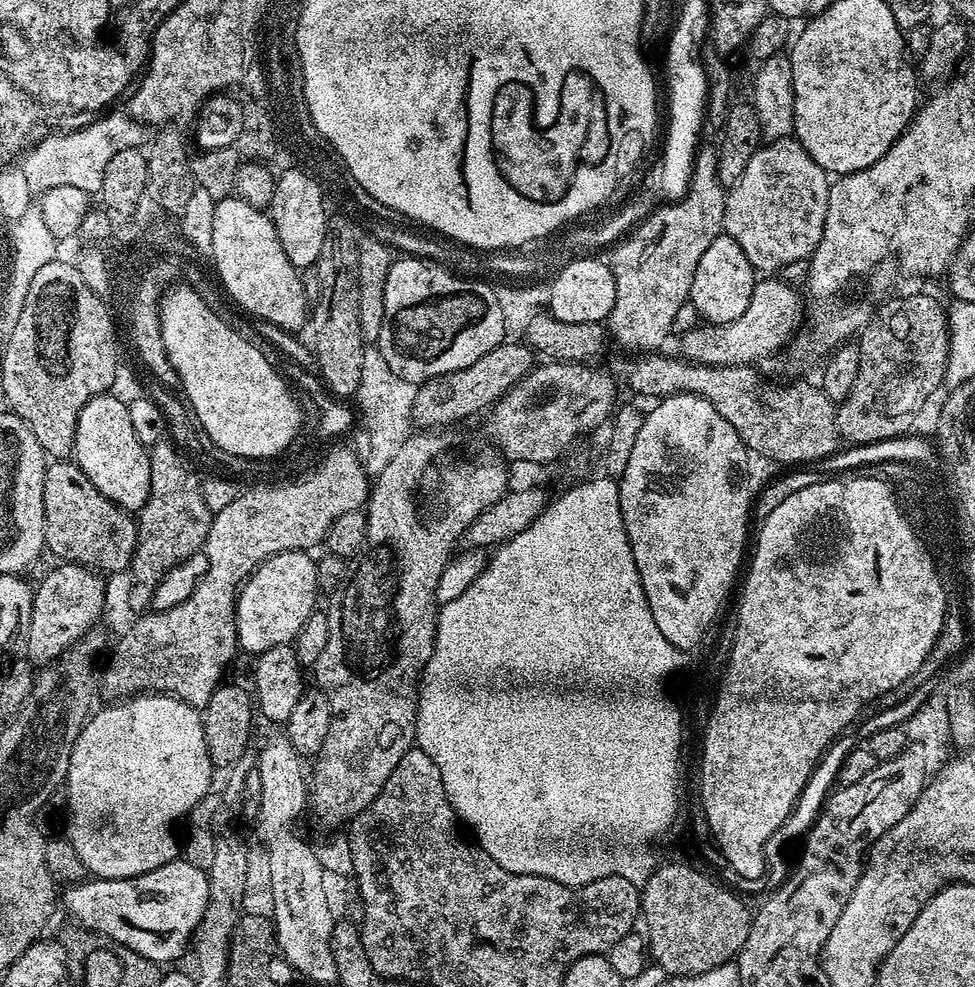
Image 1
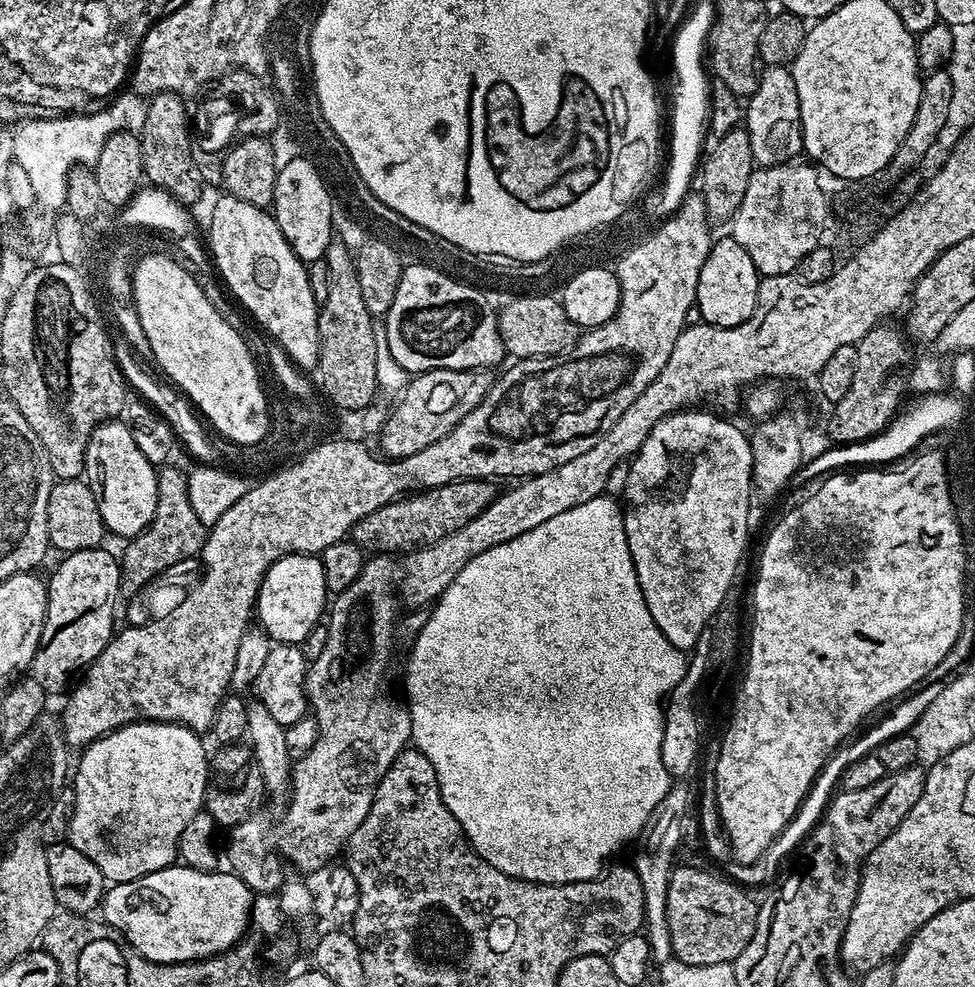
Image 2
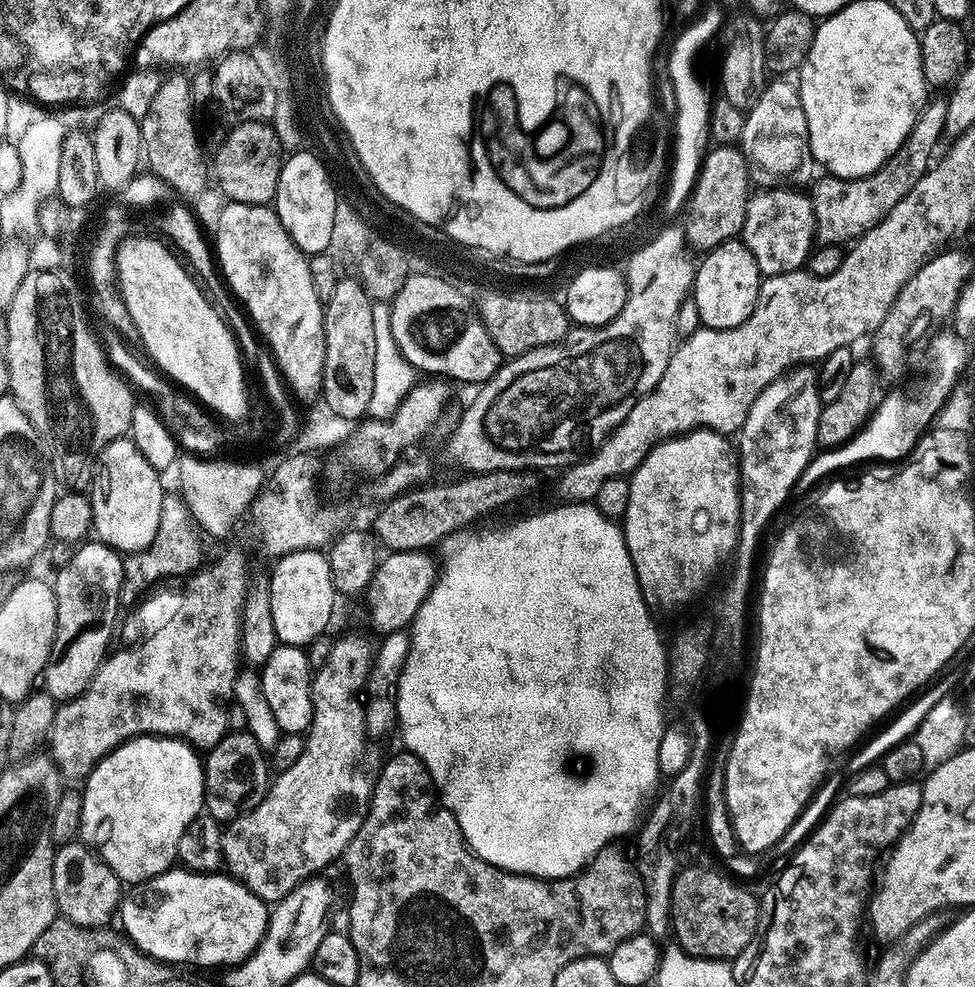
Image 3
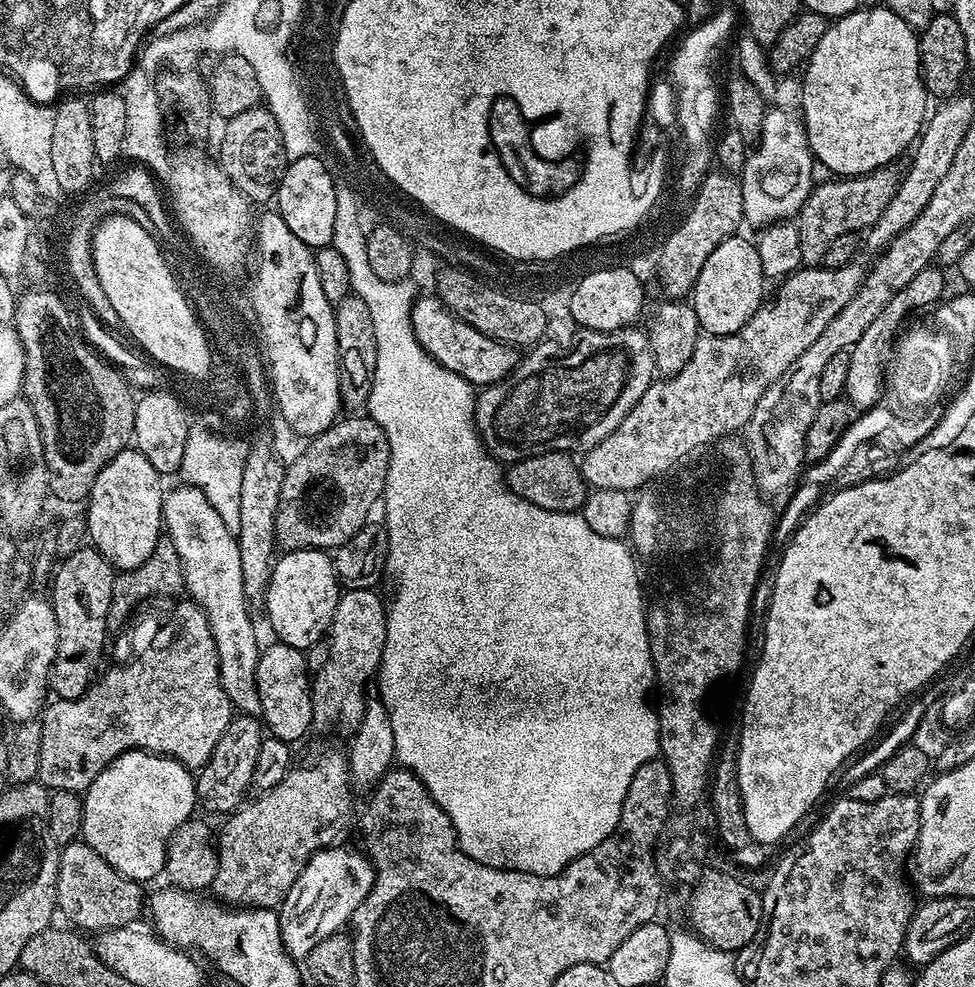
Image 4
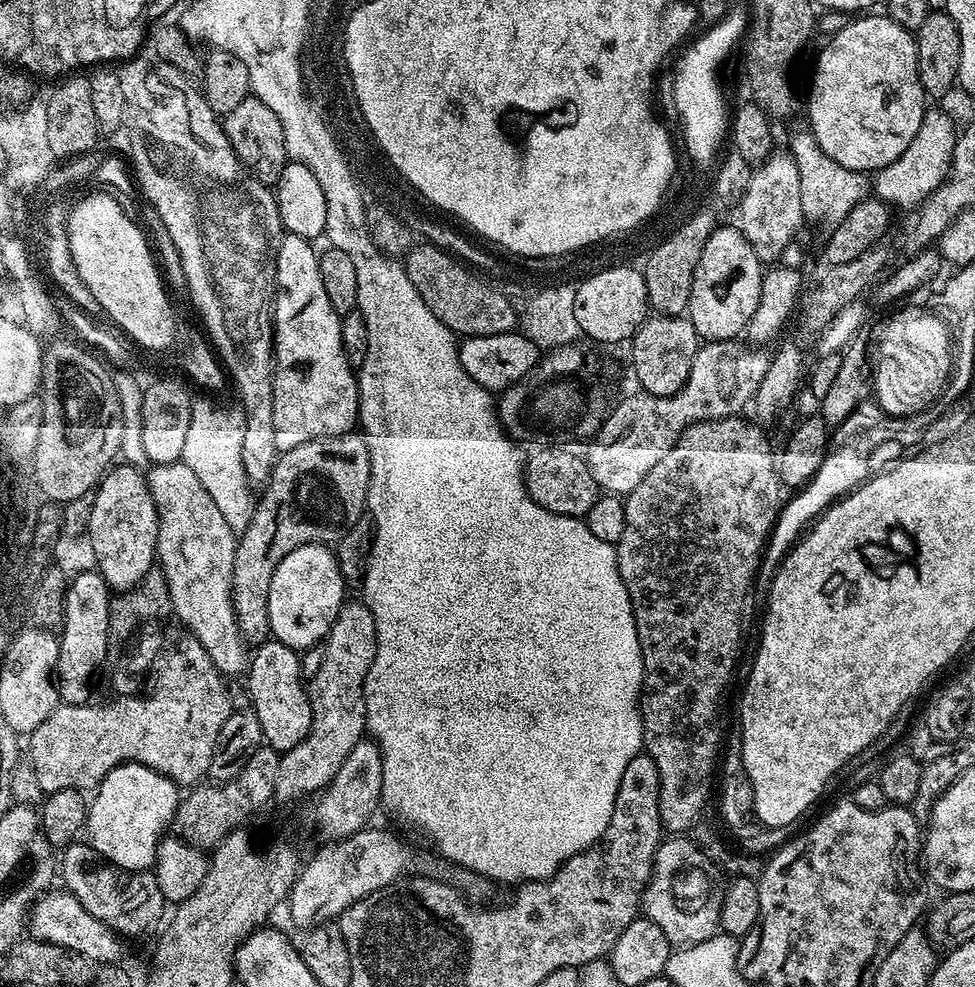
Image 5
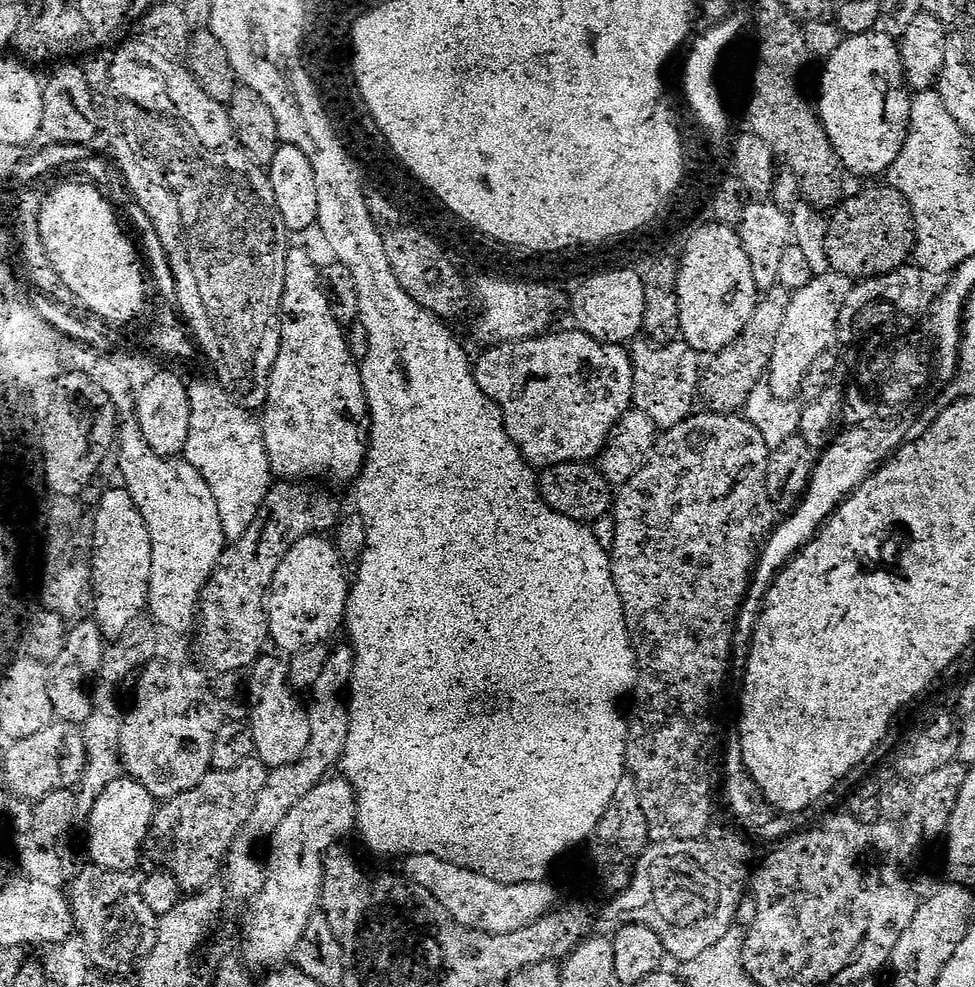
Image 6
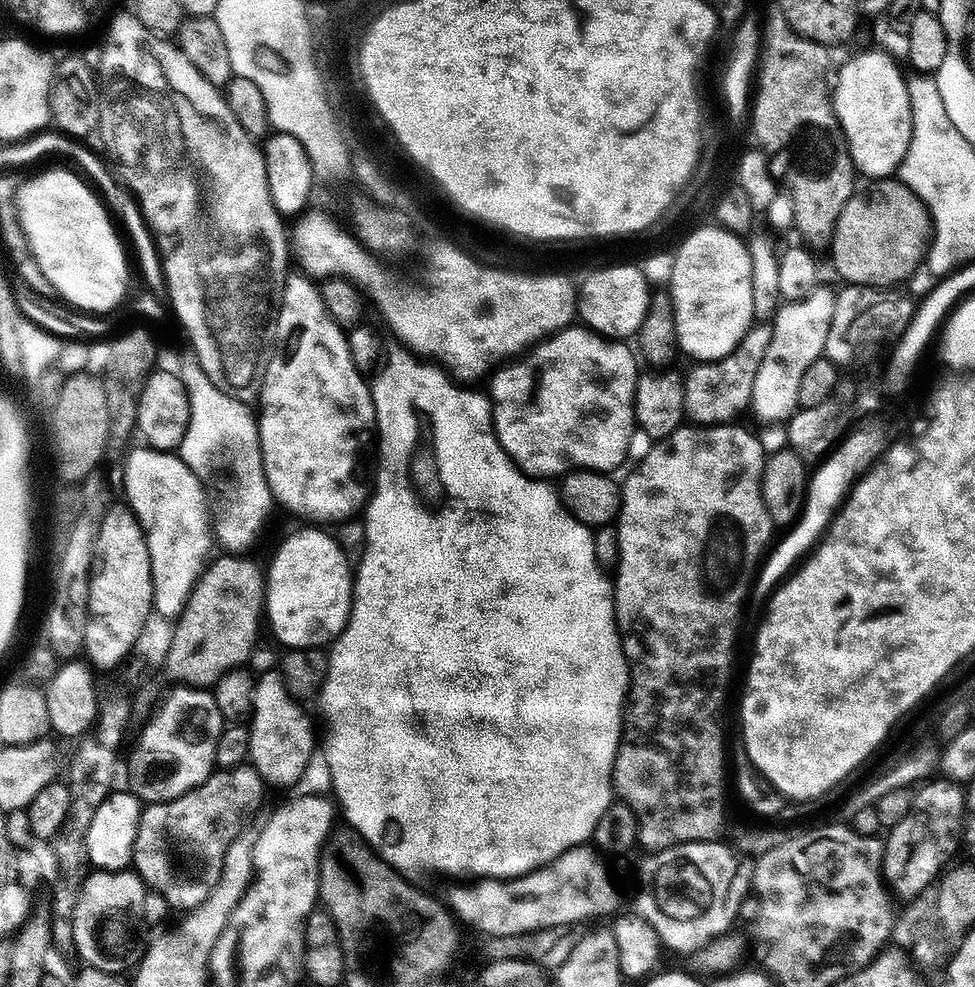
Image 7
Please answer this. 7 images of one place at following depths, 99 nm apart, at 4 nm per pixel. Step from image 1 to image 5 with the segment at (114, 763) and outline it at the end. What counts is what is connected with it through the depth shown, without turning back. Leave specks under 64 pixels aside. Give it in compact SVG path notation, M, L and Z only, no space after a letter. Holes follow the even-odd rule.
M125 762L116 765L115 768L110 768L105 774L103 780L100 781L98 787L95 789L94 795L91 797L90 803L88 804L88 822L86 825L86 840L87 843L91 844L92 849L103 856L109 864L116 864L119 868L125 868L128 872L143 872L151 869L156 863L156 847L159 846L162 837L169 831L170 825L173 823L176 815L176 806L178 803L178 786L168 776L163 776L160 772L155 772L152 768L147 768L145 764L134 764L131 762Z

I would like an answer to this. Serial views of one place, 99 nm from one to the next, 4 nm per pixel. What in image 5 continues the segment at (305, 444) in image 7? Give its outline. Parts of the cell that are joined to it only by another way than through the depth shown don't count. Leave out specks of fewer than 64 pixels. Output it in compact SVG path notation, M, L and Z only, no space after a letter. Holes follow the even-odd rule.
M289 232L281 235L280 243L276 246L276 278L274 281L274 303L270 308L270 315L272 317L272 326L274 329L274 371L272 374L272 393L274 394L274 442L280 452L289 452L294 446L302 446L302 442L310 442L311 440L322 439L323 436L341 436L343 432L349 431L357 423L358 413L360 411L360 389L358 387L358 376L354 371L353 365L348 362L348 355L344 353L342 346L342 330L340 329L340 321L342 319L339 314L334 310L334 306L330 306L330 298L326 298L326 289L322 287L322 273L318 270L318 262L320 261L317 249L312 249L313 245L302 239L298 234Z

